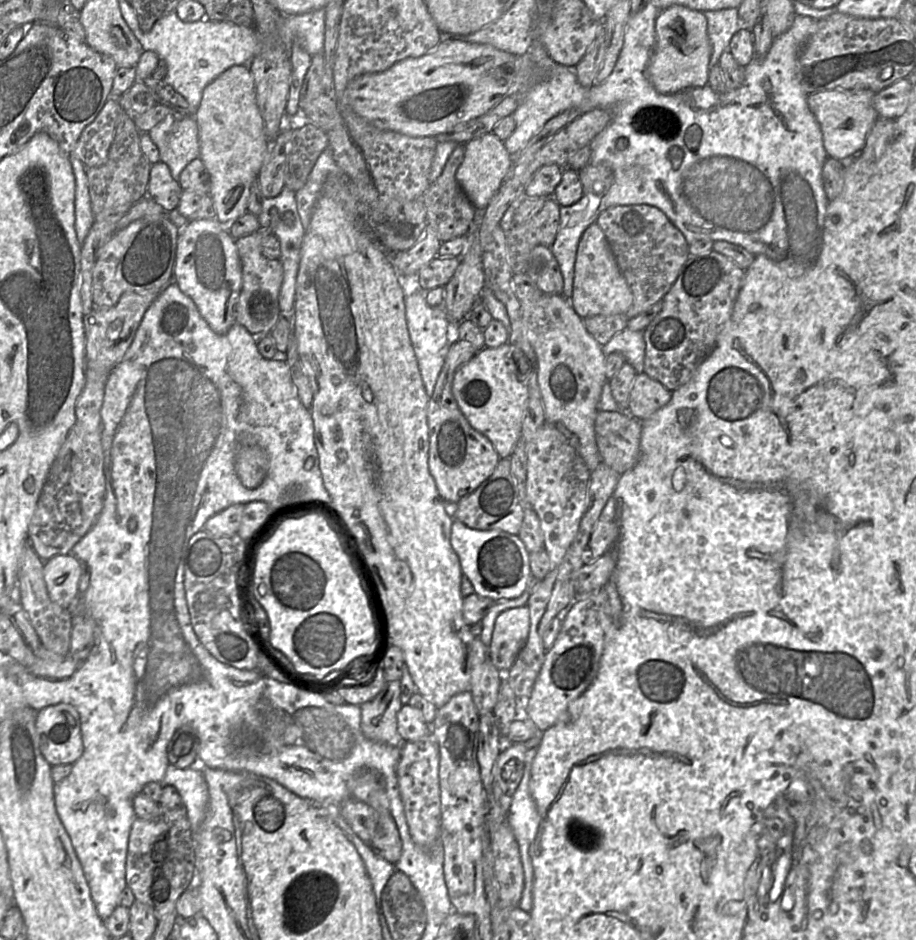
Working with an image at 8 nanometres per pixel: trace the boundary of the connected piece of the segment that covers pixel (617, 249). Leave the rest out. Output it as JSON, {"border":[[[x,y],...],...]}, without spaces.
{"border":[[[647,204],[614,206],[603,211],[596,223],[603,230],[617,264],[633,294],[633,305],[625,314],[584,318],[589,334],[601,345],[627,328],[628,322],[646,312],[669,292],[690,257],[689,244],[660,209]]]}

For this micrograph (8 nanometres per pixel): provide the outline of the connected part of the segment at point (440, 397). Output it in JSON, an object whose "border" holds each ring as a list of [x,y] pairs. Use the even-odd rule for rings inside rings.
{"border":[[[451,344],[435,389],[429,398],[427,419],[429,427],[428,466],[438,493],[443,501],[458,503],[476,490],[494,472],[500,456],[491,441],[475,430],[461,412],[452,392],[457,370],[467,363],[475,352],[459,352]]]}

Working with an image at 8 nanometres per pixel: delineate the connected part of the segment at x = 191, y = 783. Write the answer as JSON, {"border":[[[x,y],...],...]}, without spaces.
{"border":[[[169,765],[162,784],[177,789],[187,809],[187,814],[194,832],[205,818],[209,793],[202,766],[176,768]]]}

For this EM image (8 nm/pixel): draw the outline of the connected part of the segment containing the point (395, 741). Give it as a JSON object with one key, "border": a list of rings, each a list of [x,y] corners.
{"border":[[[386,681],[375,698],[360,706],[364,736],[390,746],[403,746],[404,741],[397,729],[397,714],[402,706],[401,682]]]}

